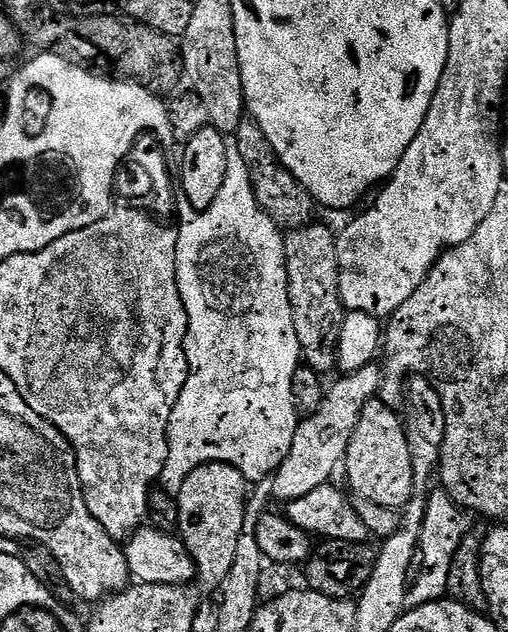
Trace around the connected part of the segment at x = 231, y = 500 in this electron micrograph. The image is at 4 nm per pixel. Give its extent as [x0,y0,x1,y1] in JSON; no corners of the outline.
[175,463,250,588]

